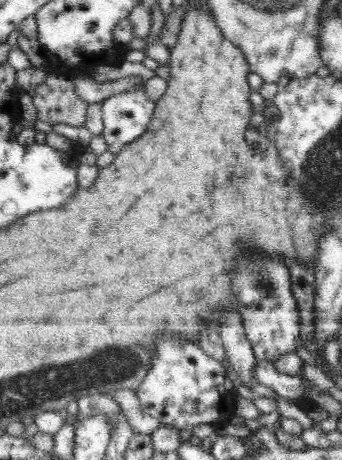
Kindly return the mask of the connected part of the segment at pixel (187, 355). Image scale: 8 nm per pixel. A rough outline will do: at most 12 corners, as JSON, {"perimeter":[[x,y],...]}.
{"perimeter":[[199,344],[155,345],[138,385],[145,413],[192,429],[227,399],[222,361]]}

